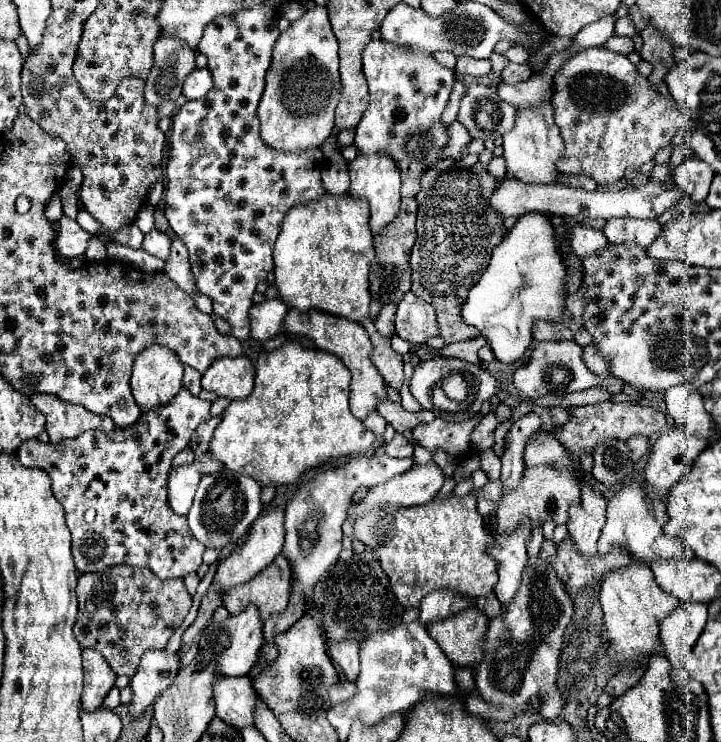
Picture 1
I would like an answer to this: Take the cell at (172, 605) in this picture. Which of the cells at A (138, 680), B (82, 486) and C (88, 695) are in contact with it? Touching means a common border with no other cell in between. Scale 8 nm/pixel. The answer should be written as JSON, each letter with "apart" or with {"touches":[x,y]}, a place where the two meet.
{"A":{"touches":[142,655]},"B":{"touches":[133,566]},"C":{"touches":[103,657]}}

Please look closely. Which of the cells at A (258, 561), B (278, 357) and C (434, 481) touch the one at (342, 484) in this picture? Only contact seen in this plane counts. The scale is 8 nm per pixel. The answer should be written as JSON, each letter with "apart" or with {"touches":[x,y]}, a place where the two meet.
{"A":{"touches":[284,530]},"B":{"touches":[361,454]},"C":{"touches":[393,477]}}

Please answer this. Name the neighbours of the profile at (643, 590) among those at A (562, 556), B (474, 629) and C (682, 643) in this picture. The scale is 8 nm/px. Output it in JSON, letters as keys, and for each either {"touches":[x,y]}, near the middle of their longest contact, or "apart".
{"A":{"touches":[618,568]},"B":"apart","C":{"touches":[666,617]}}

